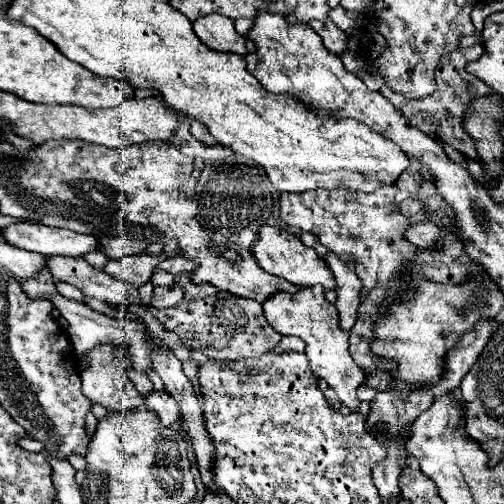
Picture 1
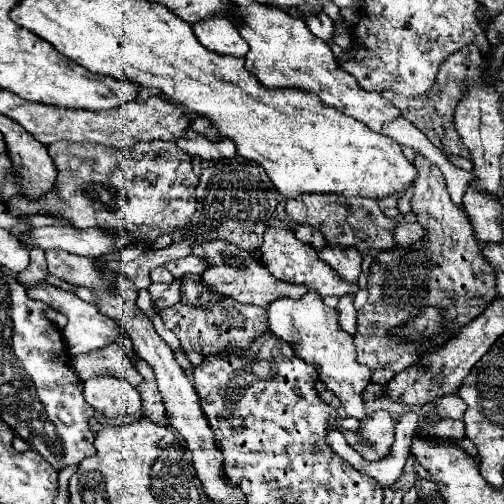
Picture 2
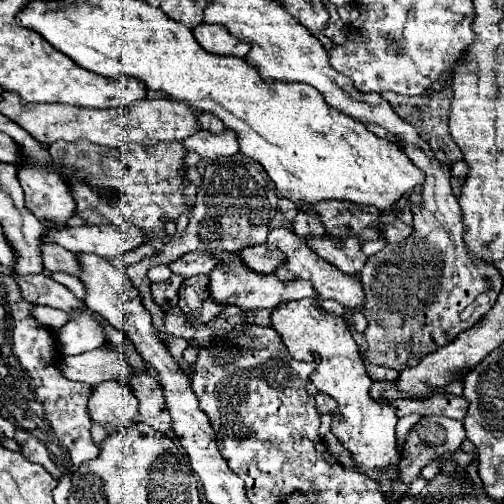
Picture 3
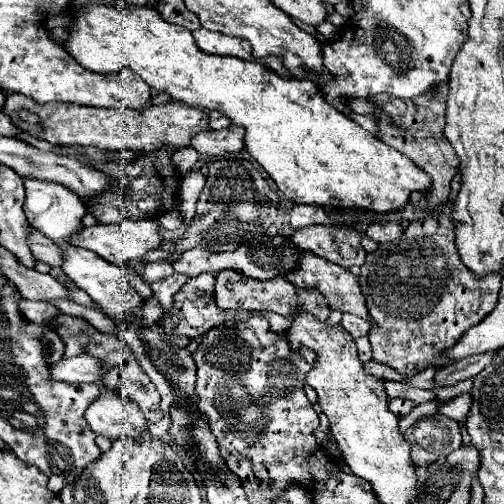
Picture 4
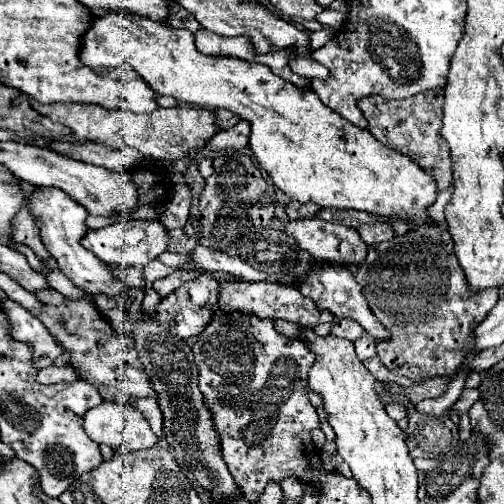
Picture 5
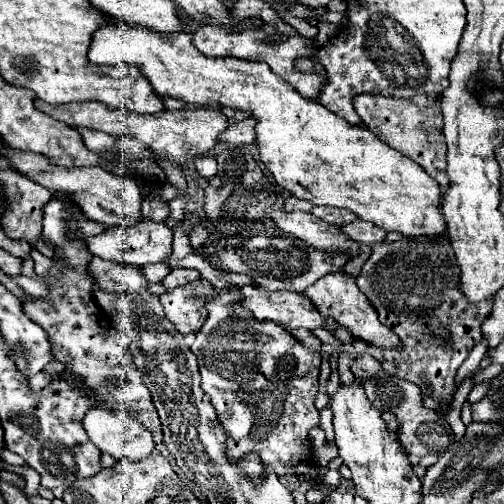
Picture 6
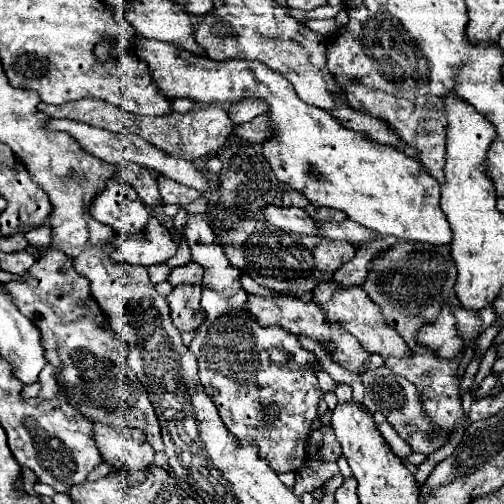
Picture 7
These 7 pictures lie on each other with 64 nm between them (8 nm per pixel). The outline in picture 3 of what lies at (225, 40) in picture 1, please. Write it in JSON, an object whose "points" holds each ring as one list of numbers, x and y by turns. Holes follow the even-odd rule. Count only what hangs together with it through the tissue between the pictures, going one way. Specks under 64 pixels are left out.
{"points":[[200,23,194,28,194,38,198,44,212,54,240,56,248,54,248,44,232,36,222,25]]}

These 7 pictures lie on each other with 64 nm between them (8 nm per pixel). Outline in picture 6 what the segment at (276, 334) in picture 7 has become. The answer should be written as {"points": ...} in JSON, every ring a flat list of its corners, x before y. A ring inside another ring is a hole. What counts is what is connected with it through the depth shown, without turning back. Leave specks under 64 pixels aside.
{"points":[[204,226,192,228,192,232,190,232,190,244,192,244,194,252,198,252,206,244,206,240,208,240,208,230],[232,286,218,290,218,296,208,304,208,320,200,332,196,332,196,340,190,346,192,354,198,358,202,390,210,396,220,426,228,436,228,462,238,464,248,452,256,452,264,468,272,468,278,476,312,474,316,464,312,460,308,434,310,428,320,422,314,394,318,392,316,380,322,356,320,352,308,350,278,324,256,320,252,312,234,304,234,298,240,298,240,294],[292,358,294,380,288,378,286,382,278,382,276,372,292,372],[264,390,270,396,256,396]]}

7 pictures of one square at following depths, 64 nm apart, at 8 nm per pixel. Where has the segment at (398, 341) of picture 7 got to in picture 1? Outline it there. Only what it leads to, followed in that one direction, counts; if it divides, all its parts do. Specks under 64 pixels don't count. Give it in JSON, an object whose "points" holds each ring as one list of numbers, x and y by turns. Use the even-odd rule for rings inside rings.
{"points":[[262,226,258,232,258,240,252,246,252,252,256,256,256,262,270,274,280,276,296,286,316,286,320,284,324,290,334,290,334,274,326,266,326,262,316,254,314,248,308,248,300,242,296,234,284,228,274,228,274,226]]}

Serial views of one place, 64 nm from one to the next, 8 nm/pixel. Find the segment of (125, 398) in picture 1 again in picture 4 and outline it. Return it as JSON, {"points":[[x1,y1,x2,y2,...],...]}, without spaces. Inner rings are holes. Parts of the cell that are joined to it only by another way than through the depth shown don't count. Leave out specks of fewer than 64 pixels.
{"points":[[104,388,100,392,100,396,88,406,84,416,92,432,104,434,110,440,136,438,148,428,140,408,136,408,136,404,132,404,130,400,116,396,116,392,112,392,110,388]]}

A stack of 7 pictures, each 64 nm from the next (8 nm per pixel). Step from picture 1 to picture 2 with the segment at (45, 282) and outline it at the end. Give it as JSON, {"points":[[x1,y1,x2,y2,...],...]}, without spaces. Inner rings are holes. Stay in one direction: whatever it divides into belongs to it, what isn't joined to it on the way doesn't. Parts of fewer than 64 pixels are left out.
{"points":[[28,248,28,252,30,252,30,258,32,258,32,264,26,268,26,272,18,274,18,280,24,288,36,288,36,286,46,282,48,268,44,264,44,252,42,250]]}

